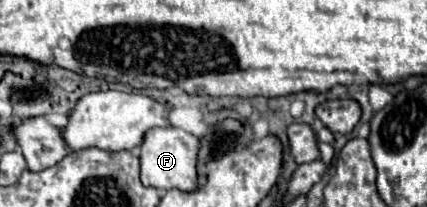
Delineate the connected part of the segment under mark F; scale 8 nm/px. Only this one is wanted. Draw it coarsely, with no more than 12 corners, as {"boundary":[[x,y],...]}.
{"boundary":[[155,127],[141,141],[141,183],[191,191],[199,139]]}

